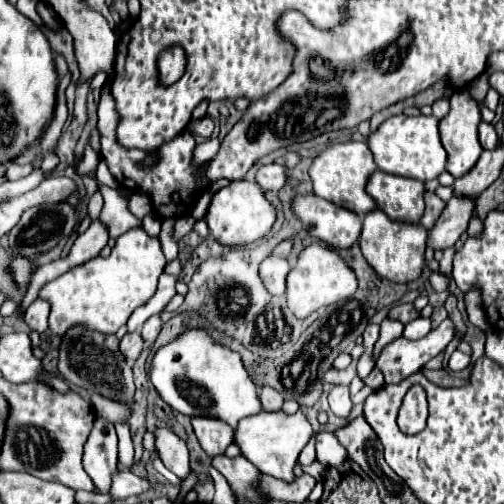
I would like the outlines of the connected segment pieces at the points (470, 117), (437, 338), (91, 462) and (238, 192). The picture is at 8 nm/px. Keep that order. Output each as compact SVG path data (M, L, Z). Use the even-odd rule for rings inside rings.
M457 90L451 96L451 110L445 118L439 120L439 132L441 132L441 142L443 148L447 150L447 166L445 170L449 174L453 174L455 178L461 178L463 174L467 174L473 164L479 160L483 148L479 144L479 136L477 136L477 126L481 122L481 112L479 112L479 104L469 96L467 90Z
M447 318L421 340L401 336L389 342L377 358L377 368L383 372L385 384L397 384L413 372L419 372L431 358L441 354L451 340L453 322Z
M95 414L93 430L85 444L83 466L95 488L101 494L107 494L111 488L111 476L117 472L117 434L113 424L99 414Z
M231 182L227 188L221 188L213 194L211 204L205 214L207 226L213 238L223 246L243 246L263 238L275 222L275 206L265 198L265 192L257 182Z

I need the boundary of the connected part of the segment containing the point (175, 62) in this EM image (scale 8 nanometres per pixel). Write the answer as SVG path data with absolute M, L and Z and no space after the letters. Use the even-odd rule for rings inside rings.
M179 46L170 47L162 52L157 62L159 80L163 86L169 86L184 74L187 59L184 50Z

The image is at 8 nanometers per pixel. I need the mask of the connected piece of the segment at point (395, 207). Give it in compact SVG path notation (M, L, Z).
M375 170L367 180L367 194L391 220L417 224L423 214L423 182Z

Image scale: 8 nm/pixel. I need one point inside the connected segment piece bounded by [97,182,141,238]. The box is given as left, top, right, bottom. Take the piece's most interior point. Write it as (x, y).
(116, 213)

